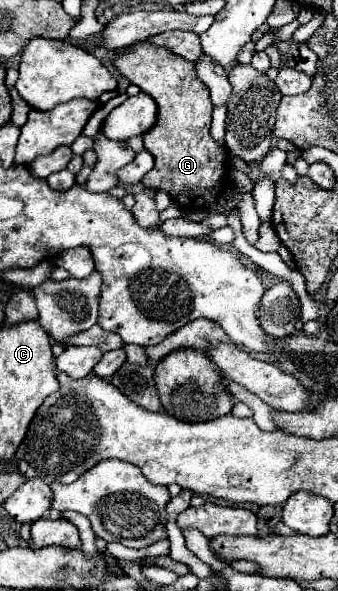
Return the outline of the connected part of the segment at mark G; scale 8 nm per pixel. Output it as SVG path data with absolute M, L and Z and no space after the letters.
M144 40L118 52L114 66L144 94L152 96L158 106L158 122L144 134L144 148L156 158L156 166L142 178L142 184L150 190L164 190L184 212L214 208L220 196L232 188L228 184L230 152L210 136L214 106L208 88L196 78L194 64Z

